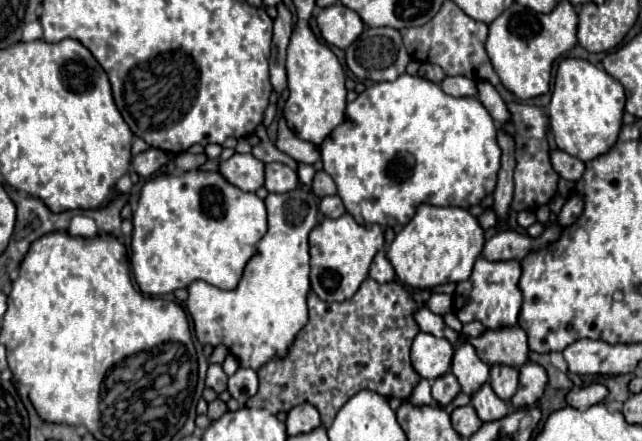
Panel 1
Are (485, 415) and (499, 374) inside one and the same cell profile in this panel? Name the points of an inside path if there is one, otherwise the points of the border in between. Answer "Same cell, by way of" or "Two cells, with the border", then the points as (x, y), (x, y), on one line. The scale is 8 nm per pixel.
Two cells, with the border (489, 383), (492, 386), (494, 393), (496, 393), (496, 395), (500, 397), (500, 399), (504, 399), (504, 401), (509, 402)

